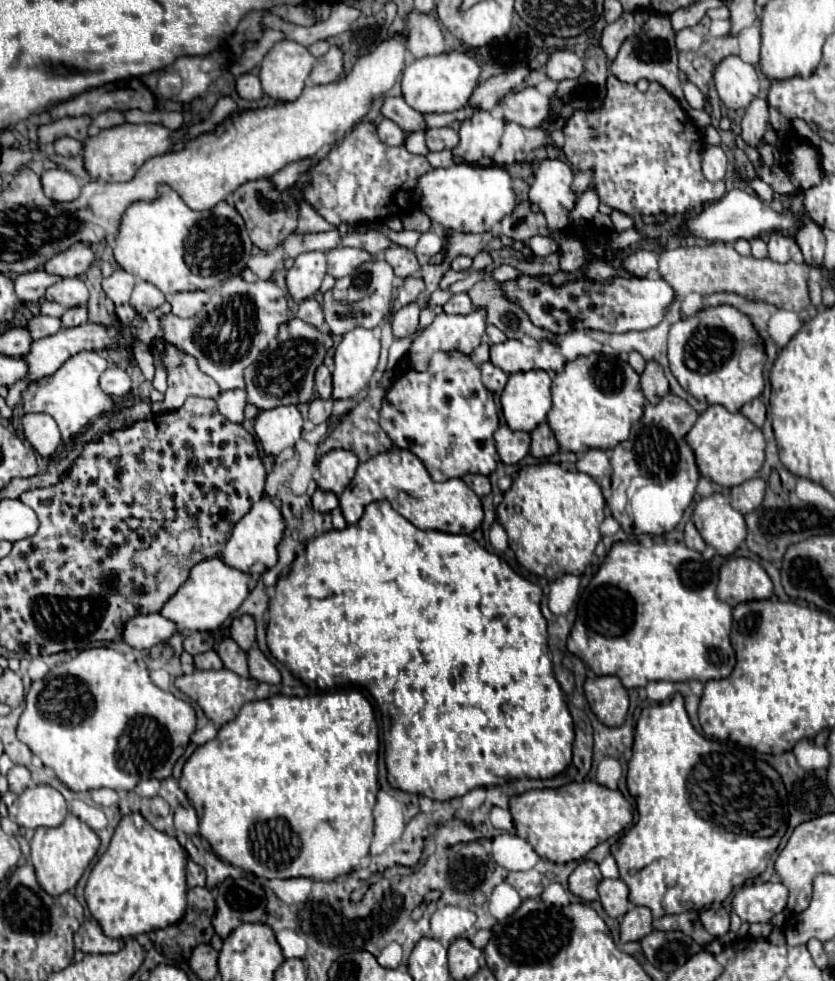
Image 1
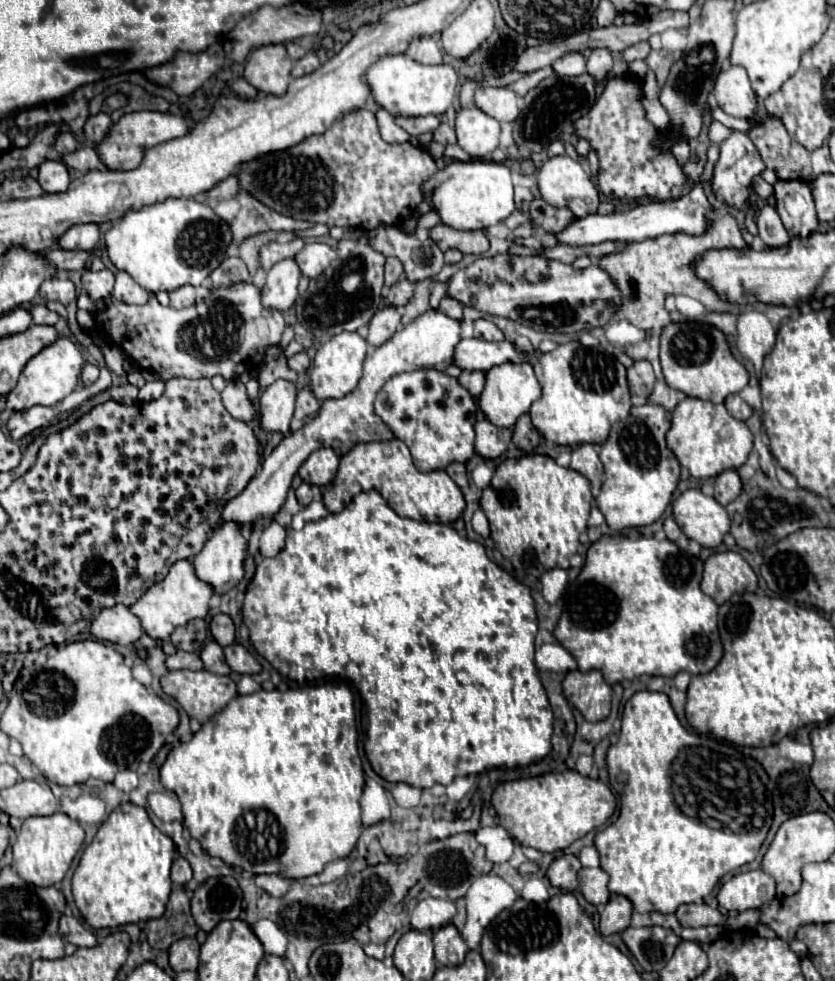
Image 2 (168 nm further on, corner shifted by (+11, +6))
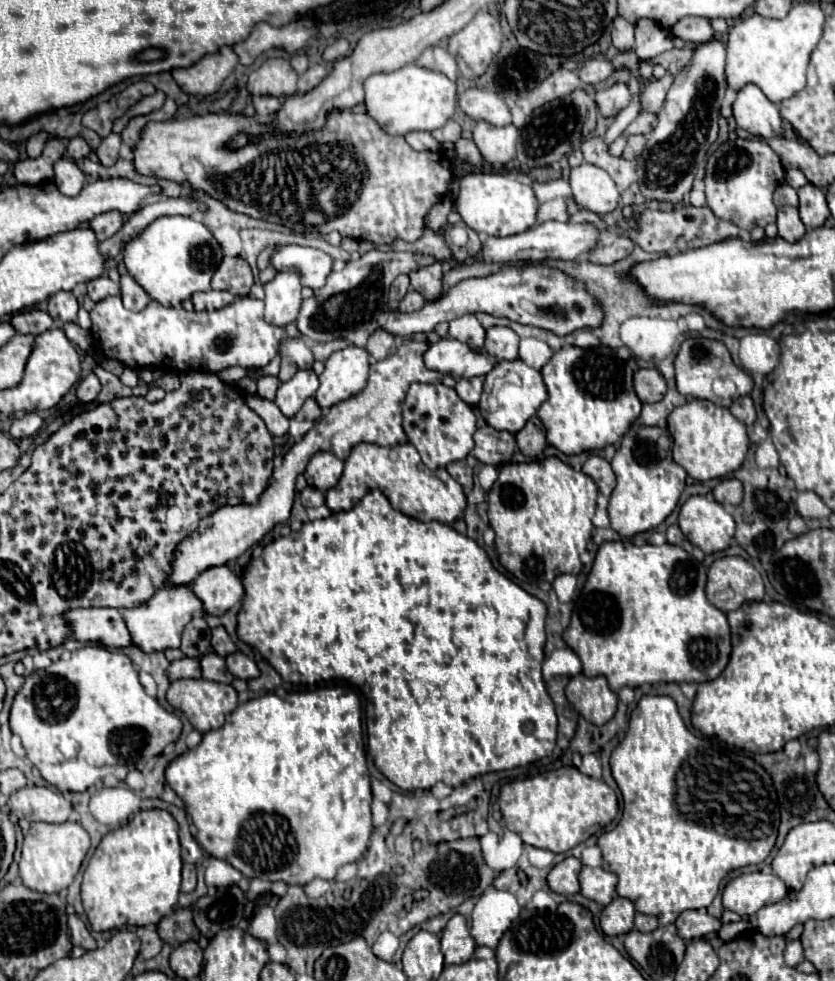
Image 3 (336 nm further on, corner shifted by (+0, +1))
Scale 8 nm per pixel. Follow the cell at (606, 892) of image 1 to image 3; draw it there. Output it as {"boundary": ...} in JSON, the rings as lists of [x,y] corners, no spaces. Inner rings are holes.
{"boundary":[[[590,866],[582,868],[582,874],[580,874],[582,894],[598,902],[600,906],[606,906],[614,898],[616,884],[618,884],[618,876],[604,868],[590,868]]]}

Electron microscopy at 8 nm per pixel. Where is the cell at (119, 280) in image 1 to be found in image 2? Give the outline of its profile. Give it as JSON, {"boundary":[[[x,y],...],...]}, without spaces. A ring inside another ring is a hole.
{"boundary":[[[109,269],[103,271],[85,271],[83,273],[83,289],[91,299],[105,299],[115,285],[115,275]]]}

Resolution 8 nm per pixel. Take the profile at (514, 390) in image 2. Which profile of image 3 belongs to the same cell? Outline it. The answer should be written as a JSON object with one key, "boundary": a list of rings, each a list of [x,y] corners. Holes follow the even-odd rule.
{"boundary":[[[502,360],[488,376],[486,376],[486,382],[484,382],[484,394],[482,394],[482,400],[480,400],[480,412],[482,412],[482,416],[486,418],[486,422],[492,426],[492,428],[496,428],[496,430],[508,430],[508,432],[512,432],[512,434],[516,434],[518,430],[522,430],[524,428],[524,424],[538,412],[538,408],[540,408],[540,404],[544,402],[548,398],[548,392],[546,392],[546,384],[544,384],[544,380],[542,380],[542,374],[538,372],[538,370],[534,370],[534,368],[530,368],[530,366],[526,366],[522,360]],[[506,372],[516,372],[518,376],[520,376],[520,380],[522,380],[522,384],[518,386],[518,388],[512,388],[512,392],[502,392],[502,396],[500,396],[500,408],[496,410],[496,412],[492,412],[490,408],[488,408],[488,396],[490,396],[490,390],[492,390],[492,382],[496,380],[496,378],[502,378]]]}

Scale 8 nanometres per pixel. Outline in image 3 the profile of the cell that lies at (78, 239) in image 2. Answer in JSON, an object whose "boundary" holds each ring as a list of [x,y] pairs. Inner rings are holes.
{"boundary":[[[116,212],[100,214],[100,216],[92,218],[88,222],[88,226],[96,234],[96,240],[102,242],[104,238],[110,238],[112,234],[116,234],[122,228],[122,214],[116,214]]]}

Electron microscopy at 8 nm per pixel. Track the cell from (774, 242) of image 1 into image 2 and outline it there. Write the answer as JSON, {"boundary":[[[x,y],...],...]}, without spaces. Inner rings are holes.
{"boundary":[[[765,205],[761,209],[761,215],[757,219],[757,227],[759,227],[759,237],[765,241],[765,245],[783,247],[789,243],[789,233],[783,227],[779,213],[773,205]]]}

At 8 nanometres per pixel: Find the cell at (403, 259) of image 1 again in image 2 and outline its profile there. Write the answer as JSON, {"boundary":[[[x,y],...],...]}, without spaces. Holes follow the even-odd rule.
{"boundary":[[[387,257],[385,263],[385,285],[393,285],[403,275],[403,265],[395,257]]]}

